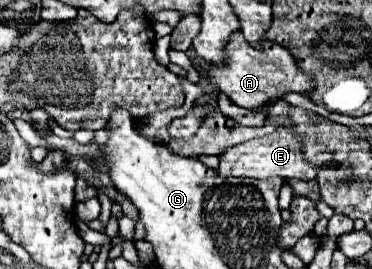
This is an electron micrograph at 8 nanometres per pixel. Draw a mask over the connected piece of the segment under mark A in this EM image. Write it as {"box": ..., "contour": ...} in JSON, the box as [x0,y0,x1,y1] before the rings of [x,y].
{"box":[204,33,314,109],"contour":[[[234,33],[226,47],[228,63],[206,67],[204,75],[214,85],[218,85],[218,89],[226,93],[236,105],[244,109],[264,109],[288,93],[306,93],[310,91],[310,87],[314,87],[314,83],[310,83],[310,79],[306,79],[306,75],[298,71],[298,65],[294,63],[286,47],[272,43],[272,41],[264,41],[262,47],[264,49],[254,49],[242,37],[242,33]]]}

